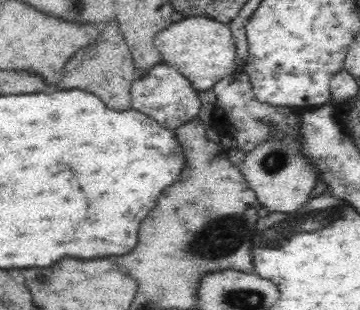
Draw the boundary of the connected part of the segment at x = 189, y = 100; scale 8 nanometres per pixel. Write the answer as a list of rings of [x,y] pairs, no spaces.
[[[165,63],[155,66],[146,75],[138,78],[135,87],[131,90],[130,97],[132,98],[131,109],[156,119],[161,126],[167,126],[167,129],[173,133],[179,126],[198,118],[197,114],[201,110],[197,91],[191,86],[185,75]]]

